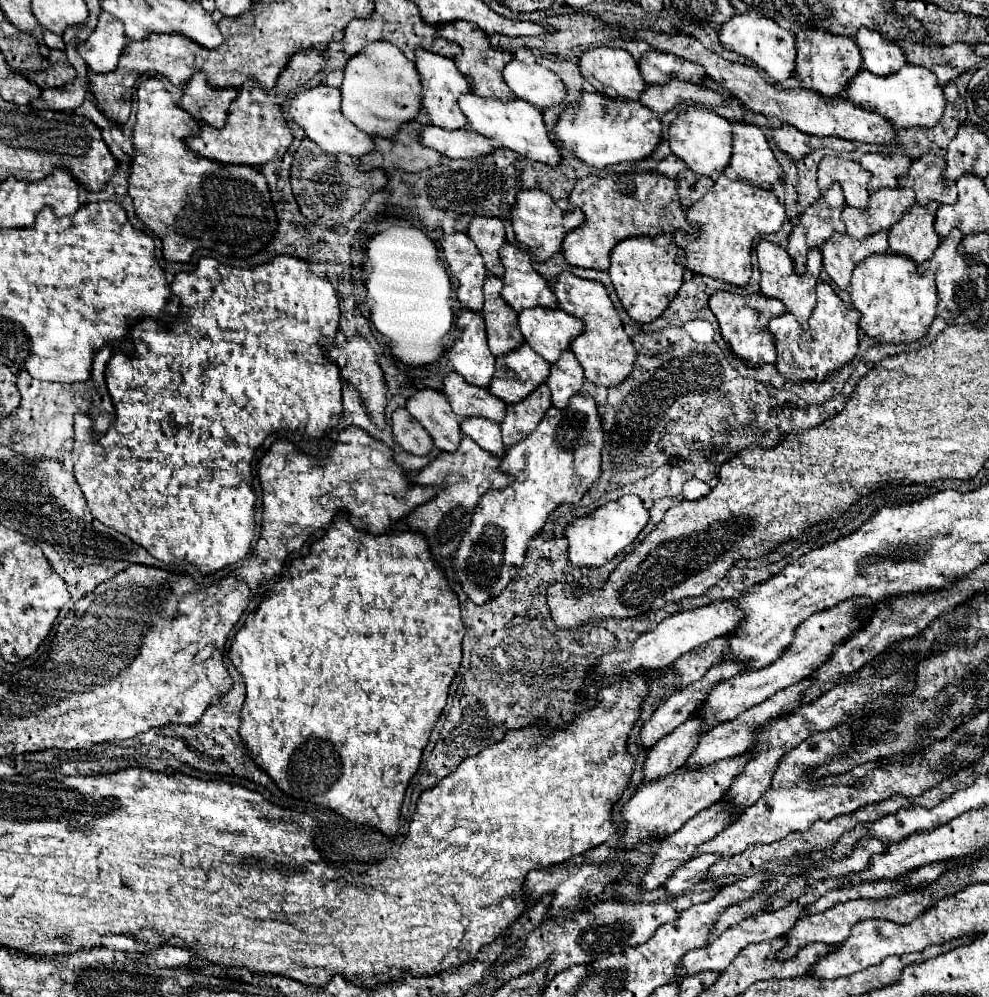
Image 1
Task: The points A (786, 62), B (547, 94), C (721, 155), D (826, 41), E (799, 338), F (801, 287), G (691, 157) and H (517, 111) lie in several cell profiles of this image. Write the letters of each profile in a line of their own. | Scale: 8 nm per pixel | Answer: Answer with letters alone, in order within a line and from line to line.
A
B
C G
D
E
F
H

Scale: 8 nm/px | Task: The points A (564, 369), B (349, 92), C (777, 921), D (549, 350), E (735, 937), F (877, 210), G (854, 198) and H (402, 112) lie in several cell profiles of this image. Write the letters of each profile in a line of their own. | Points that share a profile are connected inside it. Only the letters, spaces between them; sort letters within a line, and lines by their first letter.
A
B H
C E
D
F
G

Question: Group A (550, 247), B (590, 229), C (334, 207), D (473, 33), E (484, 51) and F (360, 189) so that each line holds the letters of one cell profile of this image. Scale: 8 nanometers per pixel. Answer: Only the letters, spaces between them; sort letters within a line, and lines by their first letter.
A
B
C F
D E

